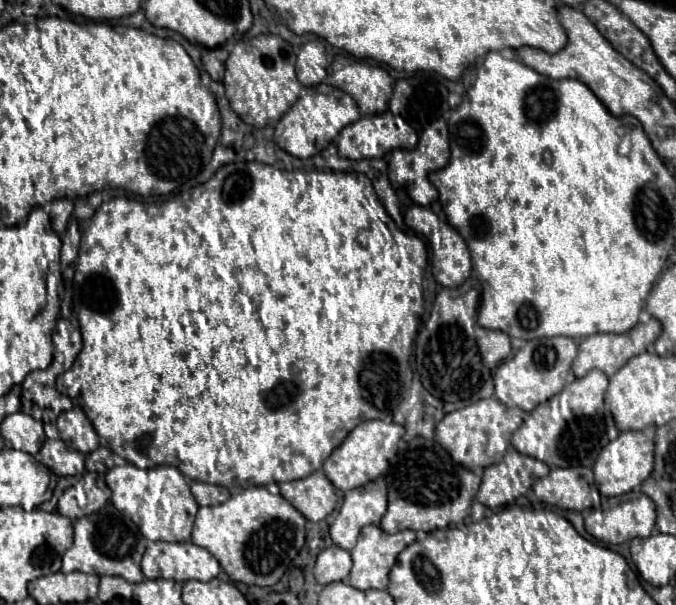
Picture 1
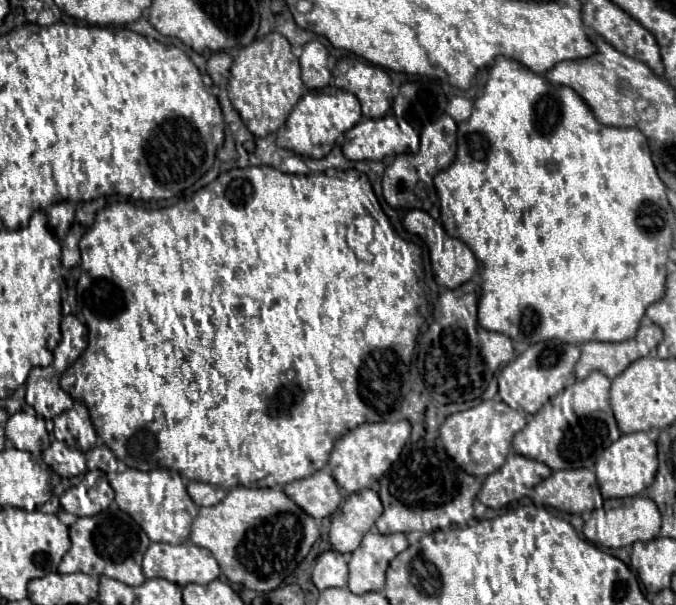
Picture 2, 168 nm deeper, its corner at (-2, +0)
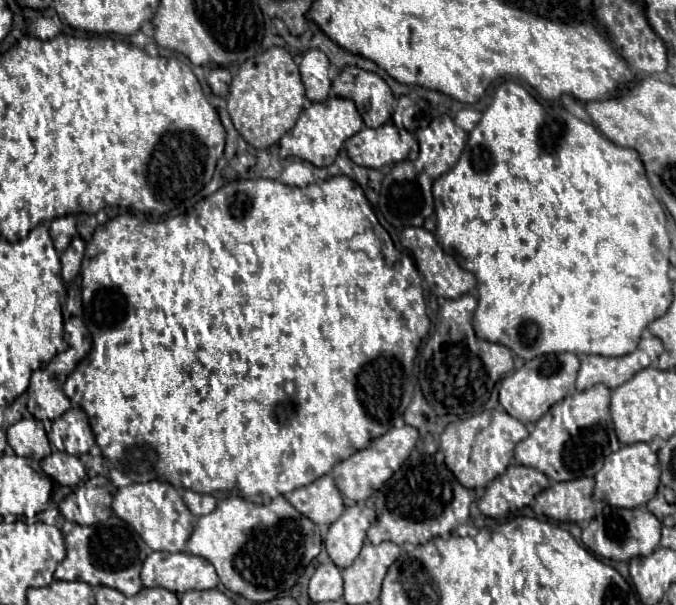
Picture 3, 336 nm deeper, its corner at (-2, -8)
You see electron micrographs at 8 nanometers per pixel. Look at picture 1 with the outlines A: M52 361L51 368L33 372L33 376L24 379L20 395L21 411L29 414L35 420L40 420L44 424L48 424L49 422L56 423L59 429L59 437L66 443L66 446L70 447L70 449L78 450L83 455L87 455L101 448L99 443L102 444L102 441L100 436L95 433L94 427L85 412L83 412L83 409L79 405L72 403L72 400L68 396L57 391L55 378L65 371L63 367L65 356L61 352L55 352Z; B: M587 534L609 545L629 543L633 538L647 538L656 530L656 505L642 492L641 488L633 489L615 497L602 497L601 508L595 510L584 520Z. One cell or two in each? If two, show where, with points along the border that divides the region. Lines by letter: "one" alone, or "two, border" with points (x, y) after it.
A: two, border (75, 404), (63, 411), (55, 419), (56, 422)
B: one

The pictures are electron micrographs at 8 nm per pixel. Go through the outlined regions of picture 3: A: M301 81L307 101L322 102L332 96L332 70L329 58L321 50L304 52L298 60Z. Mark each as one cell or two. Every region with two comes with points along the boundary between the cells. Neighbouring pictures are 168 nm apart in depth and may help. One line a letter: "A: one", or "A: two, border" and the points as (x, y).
A: one

